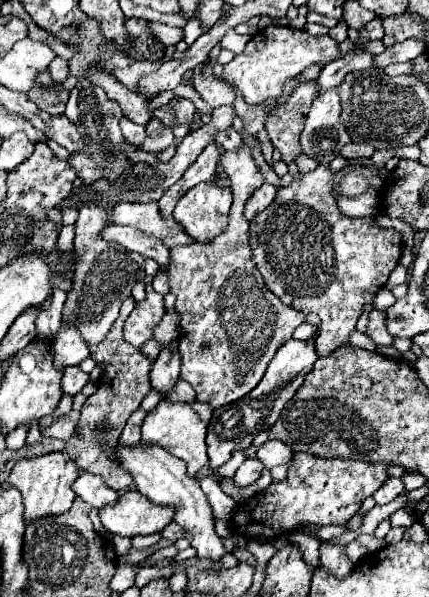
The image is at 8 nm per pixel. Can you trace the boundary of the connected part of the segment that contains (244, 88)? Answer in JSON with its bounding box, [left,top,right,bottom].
[222,24,344,104]

